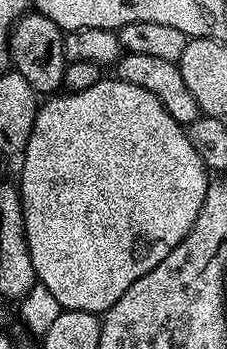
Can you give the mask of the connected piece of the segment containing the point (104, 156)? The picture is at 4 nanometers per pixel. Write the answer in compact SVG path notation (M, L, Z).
M102 78L95 82L95 86L87 86L87 90L70 92L68 94L53 94L49 100L37 109L35 126L31 130L31 138L27 142L23 155L20 157L21 180L19 179L19 191L21 194L21 209L25 219L25 237L31 254L31 262L35 266L38 284L47 286L51 290L51 298L59 302L63 310L83 310L84 312L96 312L104 314L108 312L127 290L131 290L133 283L143 274L155 270L183 238L195 226L195 218L199 218L199 210L203 206L203 198L207 194L211 176L205 167L203 158L195 154L195 146L191 146L191 138L188 131L163 110L163 102L155 98L155 94L147 94L139 86L131 86L131 82L123 82L116 78Z

